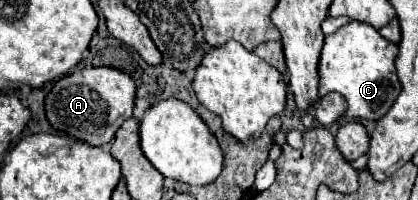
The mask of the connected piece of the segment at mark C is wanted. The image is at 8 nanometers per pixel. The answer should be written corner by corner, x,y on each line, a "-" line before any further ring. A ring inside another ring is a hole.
348,22
346,26
338,28
334,34
324,38
324,46
320,52
320,94
318,98
326,96
328,92
338,92
346,98
348,110
342,114
344,122
360,122
360,120
378,120
380,116
384,116
390,106
394,104
394,100
400,94
400,82
396,76
396,68
394,68
394,58
398,54
398,46
384,40
376,28
364,24
364,22

